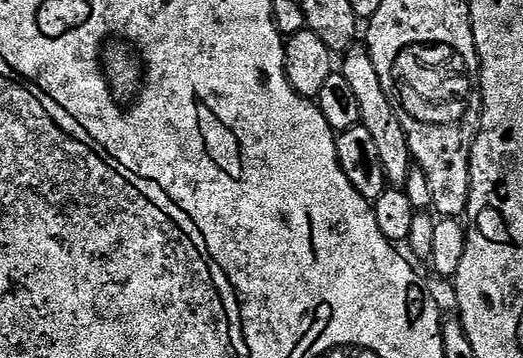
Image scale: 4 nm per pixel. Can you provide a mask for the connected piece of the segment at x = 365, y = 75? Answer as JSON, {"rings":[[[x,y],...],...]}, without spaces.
{"rings":[[[354,45],[344,54],[345,59],[340,60],[339,73],[351,85],[356,99],[359,101],[359,111],[361,113],[360,126],[371,133],[371,138],[375,140],[375,145],[379,148],[379,157],[383,161],[385,178],[390,184],[403,185],[407,181],[411,168],[415,160],[407,145],[407,133],[403,133],[403,125],[399,125],[399,117],[387,101],[387,93],[383,93],[383,85],[379,81],[379,73],[375,70],[375,61],[371,61],[369,48],[365,45]]]}

